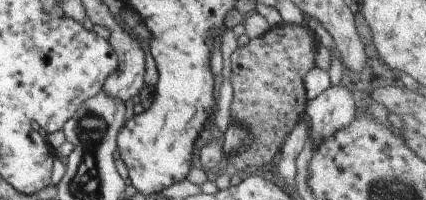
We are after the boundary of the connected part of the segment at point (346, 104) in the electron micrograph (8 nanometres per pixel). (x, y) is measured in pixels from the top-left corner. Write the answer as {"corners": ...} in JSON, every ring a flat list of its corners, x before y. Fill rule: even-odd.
{"corners":[[339,83,305,101,305,113,311,123,309,140,314,147,313,153,335,131,346,127,355,118,353,98,354,94]]}

